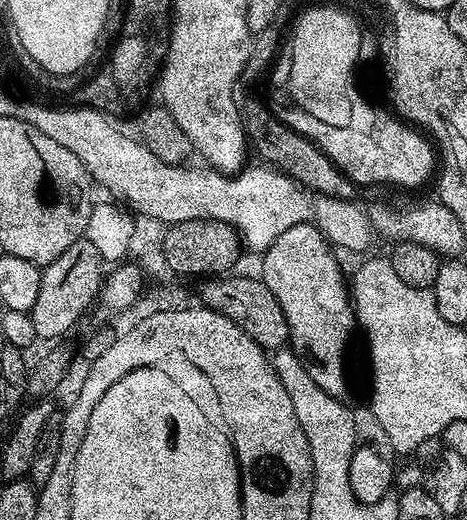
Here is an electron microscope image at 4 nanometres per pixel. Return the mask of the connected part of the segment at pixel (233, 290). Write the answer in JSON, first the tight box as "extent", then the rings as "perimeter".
{"extent":[200,275,289,351],"perimeter":[[[213,275],[202,280],[200,304],[216,313],[222,313],[231,319],[240,329],[247,331],[255,343],[259,343],[266,351],[276,351],[289,340],[287,315],[283,315],[283,307],[279,307],[279,299],[271,295],[265,282],[253,277],[233,277],[234,275]]]}

